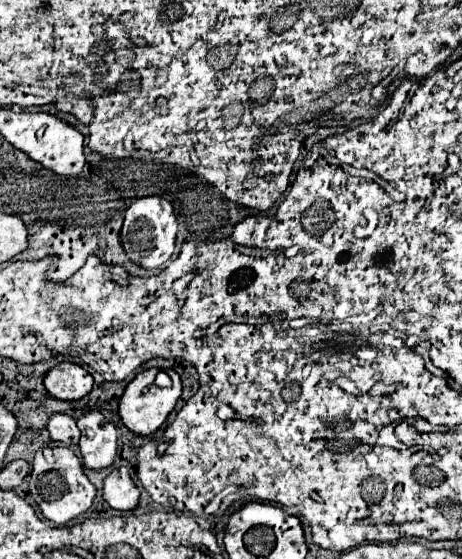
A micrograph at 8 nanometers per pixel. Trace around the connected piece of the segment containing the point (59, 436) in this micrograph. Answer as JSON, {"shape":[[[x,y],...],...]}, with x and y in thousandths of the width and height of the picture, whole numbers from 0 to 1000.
{"shape":[[[117,741],[104,751],[104,773],[117,791],[139,791],[143,798],[160,798],[173,787],[173,769],[165,762],[165,751],[143,741]]]}

